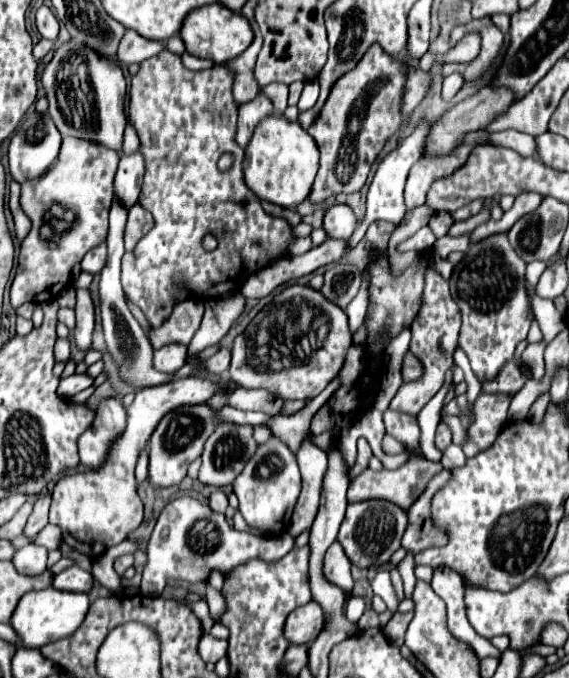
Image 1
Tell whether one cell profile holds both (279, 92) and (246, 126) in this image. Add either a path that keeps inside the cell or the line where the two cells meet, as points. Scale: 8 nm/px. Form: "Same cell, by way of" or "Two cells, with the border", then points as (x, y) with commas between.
Two cells, with the border (260, 92), (264, 93), (273, 102), (274, 114)

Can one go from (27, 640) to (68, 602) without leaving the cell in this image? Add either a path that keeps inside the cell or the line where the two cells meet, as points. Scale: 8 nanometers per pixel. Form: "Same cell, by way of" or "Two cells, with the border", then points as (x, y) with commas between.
Same cell, by way of (68, 608)

